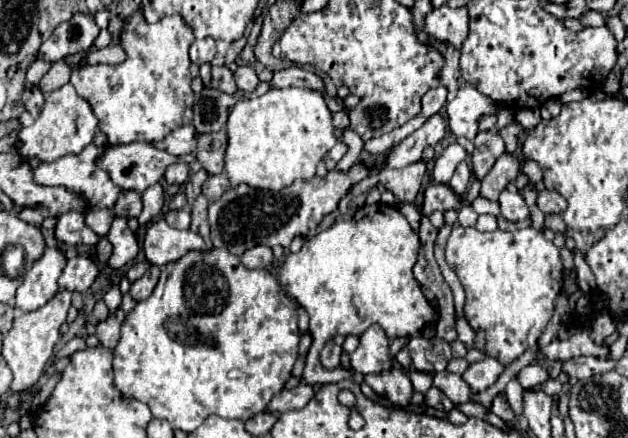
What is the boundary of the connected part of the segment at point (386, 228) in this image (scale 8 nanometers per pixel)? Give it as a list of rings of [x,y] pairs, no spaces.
[[[378,202],[374,206],[362,206],[352,220],[336,222],[332,228],[304,242],[300,252],[288,254],[288,258],[280,266],[280,274],[278,274],[280,284],[286,290],[286,294],[298,300],[298,304],[310,316],[312,346],[306,354],[306,364],[300,378],[304,384],[332,384],[350,376],[349,371],[342,367],[326,370],[322,368],[318,360],[318,354],[324,348],[324,344],[332,340],[336,334],[360,336],[372,324],[378,324],[386,332],[388,338],[404,338],[404,336],[414,338],[414,336],[420,336],[420,330],[424,328],[424,324],[430,322],[430,326],[436,326],[438,308],[434,308],[428,302],[428,298],[422,292],[422,286],[412,274],[412,268],[418,258],[418,250],[420,250],[420,238],[410,228],[408,220],[398,212],[398,208]]]

